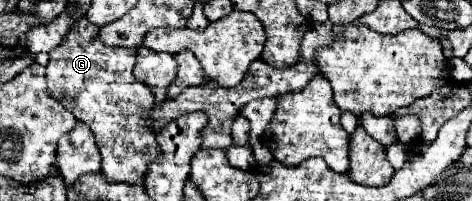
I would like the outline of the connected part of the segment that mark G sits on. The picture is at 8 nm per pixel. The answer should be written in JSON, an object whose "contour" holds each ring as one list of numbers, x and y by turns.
{"contour":[[83,16,78,19,76,24,73,24,61,44,50,51,50,62,48,62,48,66,46,66,48,94,52,94,52,98,56,98,64,108,68,108,68,110,76,116,76,120,80,120,80,122,84,122,84,124,90,126,90,130,94,132,96,144,98,144,98,148,100,148,100,154,102,154,102,174,104,174,110,182,126,182,126,184,138,184,138,182,140,182,140,184,142,184,142,182,144,182,144,176,148,176,148,166,160,158,160,148,158,148,158,144,156,144,156,136,154,136,152,128,142,120,142,114,146,114,146,112,156,104,156,100,154,100,154,94,150,92,150,88,148,88,146,84,136,82,134,76,132,76,132,68,134,68,134,62,136,62,136,48,112,48,112,46,106,46,106,44,102,44,102,42,98,40,98,30,100,30,98,26,90,24,87,18]]}

